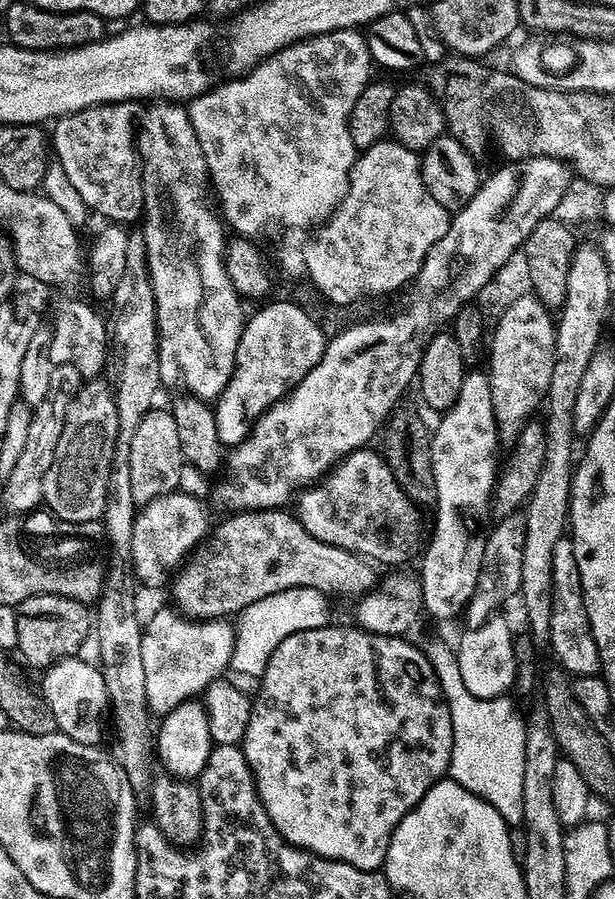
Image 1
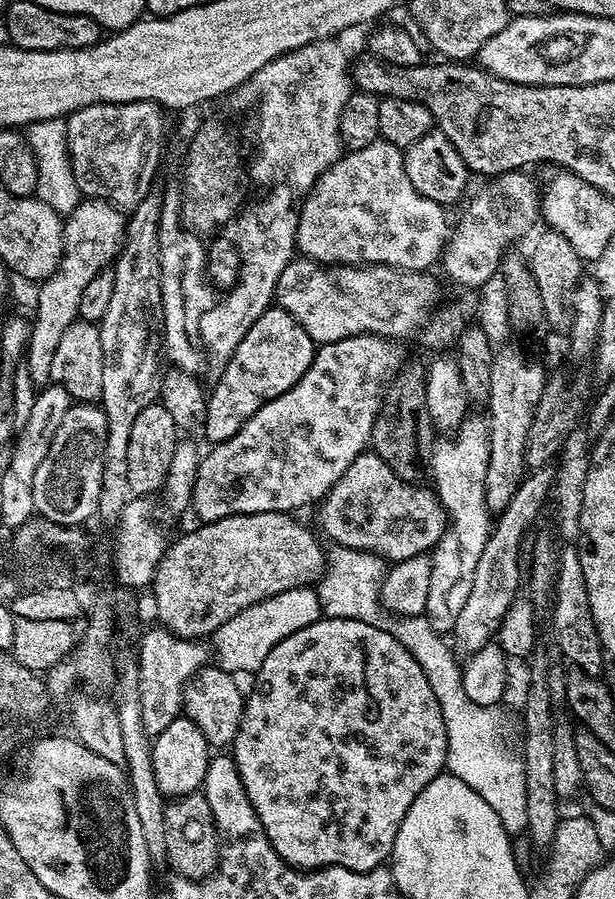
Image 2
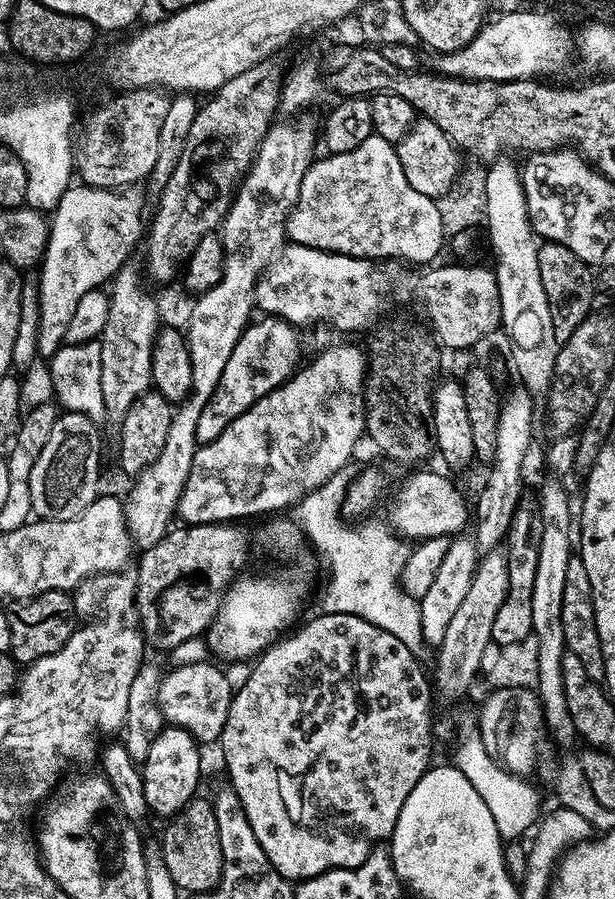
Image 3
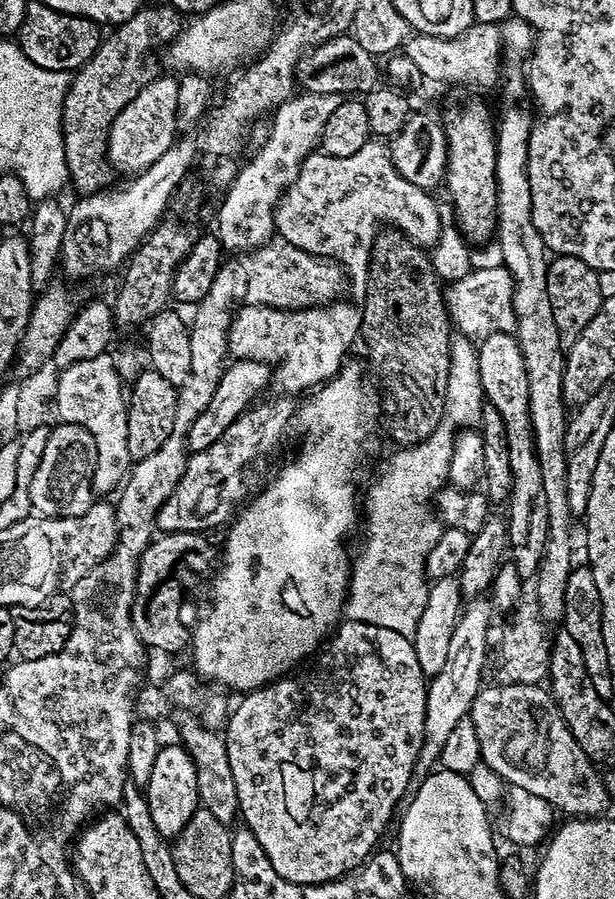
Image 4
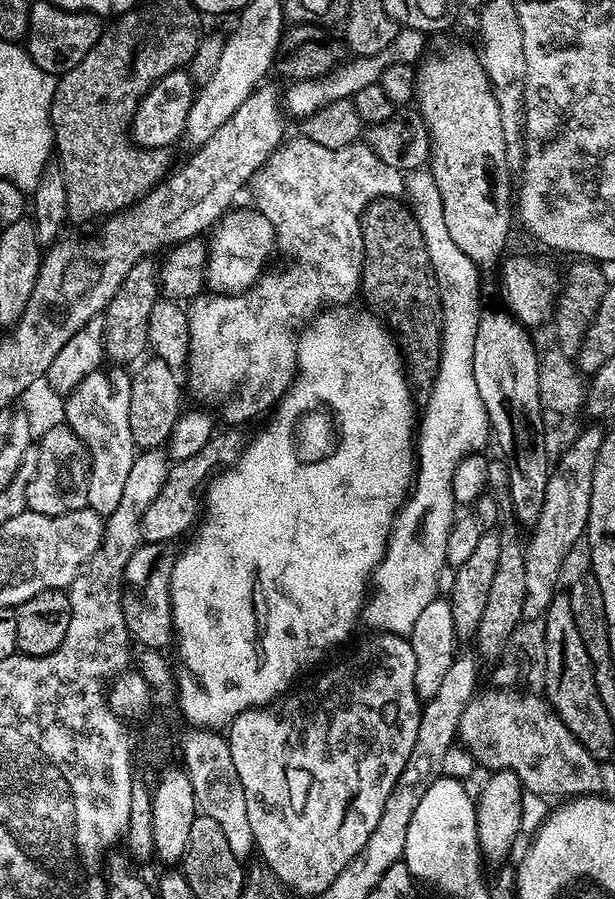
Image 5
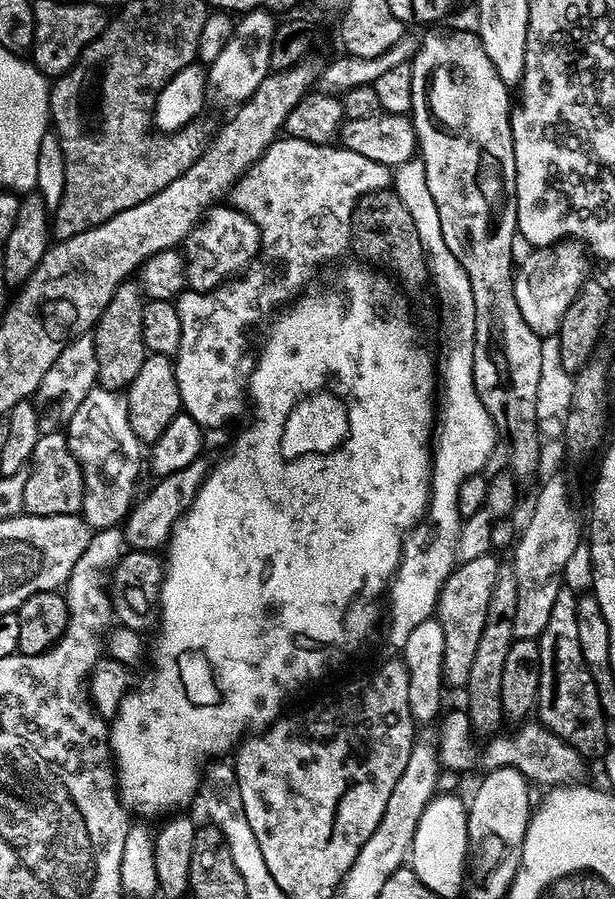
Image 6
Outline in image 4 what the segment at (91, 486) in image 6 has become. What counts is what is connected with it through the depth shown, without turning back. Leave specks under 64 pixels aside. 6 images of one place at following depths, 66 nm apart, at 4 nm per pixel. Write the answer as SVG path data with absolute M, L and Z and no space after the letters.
M105 354L74 362L59 373L57 408L59 419L66 423L76 423L90 430L96 447L96 465L92 479L93 493L115 493L123 485L133 463L130 450L126 446L126 388L116 369L115 359Z

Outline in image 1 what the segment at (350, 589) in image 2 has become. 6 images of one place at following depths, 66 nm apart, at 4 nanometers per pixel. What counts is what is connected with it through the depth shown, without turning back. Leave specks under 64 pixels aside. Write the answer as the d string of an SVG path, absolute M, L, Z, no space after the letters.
M432 640L423 645L424 656L436 675L443 696L450 710L452 723L452 760L447 775L457 780L470 794L482 798L509 826L523 825L522 774L526 774L526 724L516 713L511 695L476 698L466 690L459 670L457 649L444 640Z

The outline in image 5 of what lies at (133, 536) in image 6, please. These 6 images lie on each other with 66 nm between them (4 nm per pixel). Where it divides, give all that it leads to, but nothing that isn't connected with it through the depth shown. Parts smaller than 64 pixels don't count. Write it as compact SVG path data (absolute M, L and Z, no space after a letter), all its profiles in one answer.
M228 431L232 432L224 432L221 436L220 433L213 435L212 440L206 442L206 446L202 446L202 450L198 450L198 454L194 454L194 458L175 461L169 467L166 482L162 486L162 490L158 490L158 498L154 498L154 502L150 502L149 509L142 516L140 534L143 543L172 544L183 532L191 533L197 527L202 516L202 509L206 504L206 485L221 470L233 467L244 452L246 436L244 438L240 433L243 431Z

